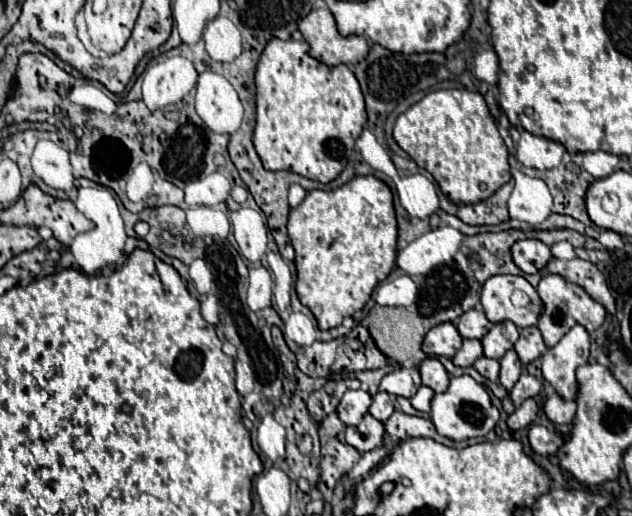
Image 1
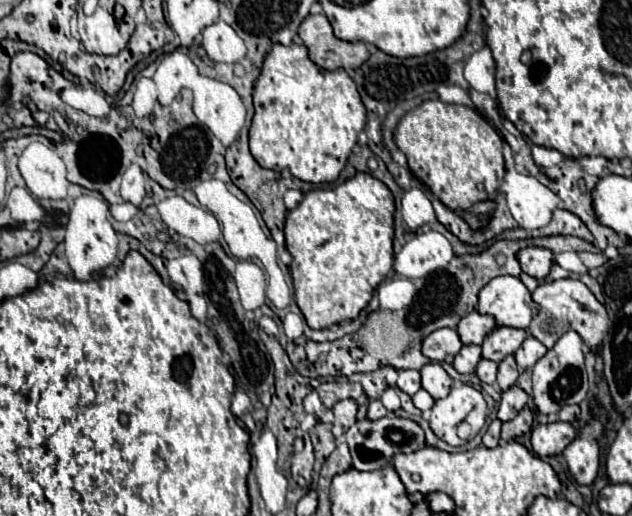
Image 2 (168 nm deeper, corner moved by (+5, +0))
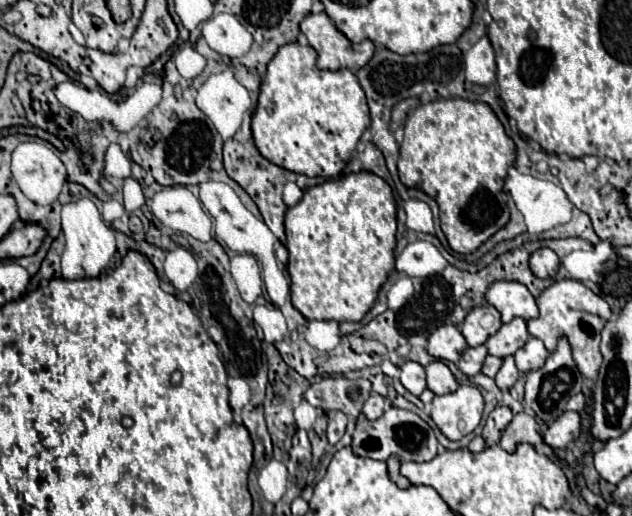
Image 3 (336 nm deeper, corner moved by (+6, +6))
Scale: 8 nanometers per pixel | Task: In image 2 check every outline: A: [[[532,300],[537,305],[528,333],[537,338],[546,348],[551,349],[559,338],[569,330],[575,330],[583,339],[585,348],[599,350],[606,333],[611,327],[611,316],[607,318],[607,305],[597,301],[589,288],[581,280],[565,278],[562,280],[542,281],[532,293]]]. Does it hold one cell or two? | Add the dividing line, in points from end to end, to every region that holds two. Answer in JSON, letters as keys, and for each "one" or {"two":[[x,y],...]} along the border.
{"A":"one"}

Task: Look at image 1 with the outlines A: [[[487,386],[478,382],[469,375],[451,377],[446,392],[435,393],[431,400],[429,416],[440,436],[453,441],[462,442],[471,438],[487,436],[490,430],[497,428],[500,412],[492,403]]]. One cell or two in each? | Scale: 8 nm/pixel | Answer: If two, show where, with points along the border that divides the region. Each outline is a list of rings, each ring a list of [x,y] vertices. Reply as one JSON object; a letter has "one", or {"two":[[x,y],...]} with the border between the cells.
{"A":"one"}

